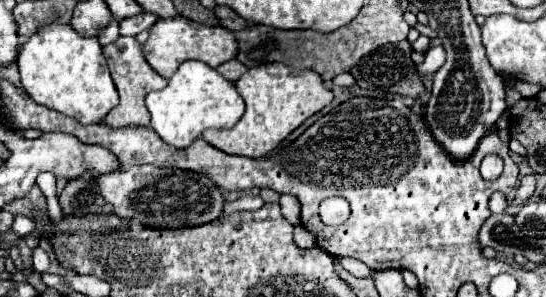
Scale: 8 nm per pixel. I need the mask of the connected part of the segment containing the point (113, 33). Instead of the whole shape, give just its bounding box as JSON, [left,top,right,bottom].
[97,20,119,46]

